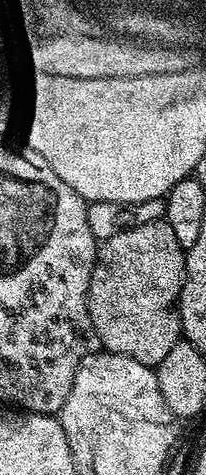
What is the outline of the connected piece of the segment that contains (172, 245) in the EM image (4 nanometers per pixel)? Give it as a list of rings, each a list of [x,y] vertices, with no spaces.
[[[165,219],[129,227],[116,237],[101,240],[88,289],[88,313],[92,317],[99,344],[107,351],[132,357],[132,361],[140,361],[140,365],[157,368],[172,345],[183,338],[182,322],[176,304],[185,275],[186,251],[180,241],[176,241],[176,233],[172,233],[172,225],[168,225]]]

